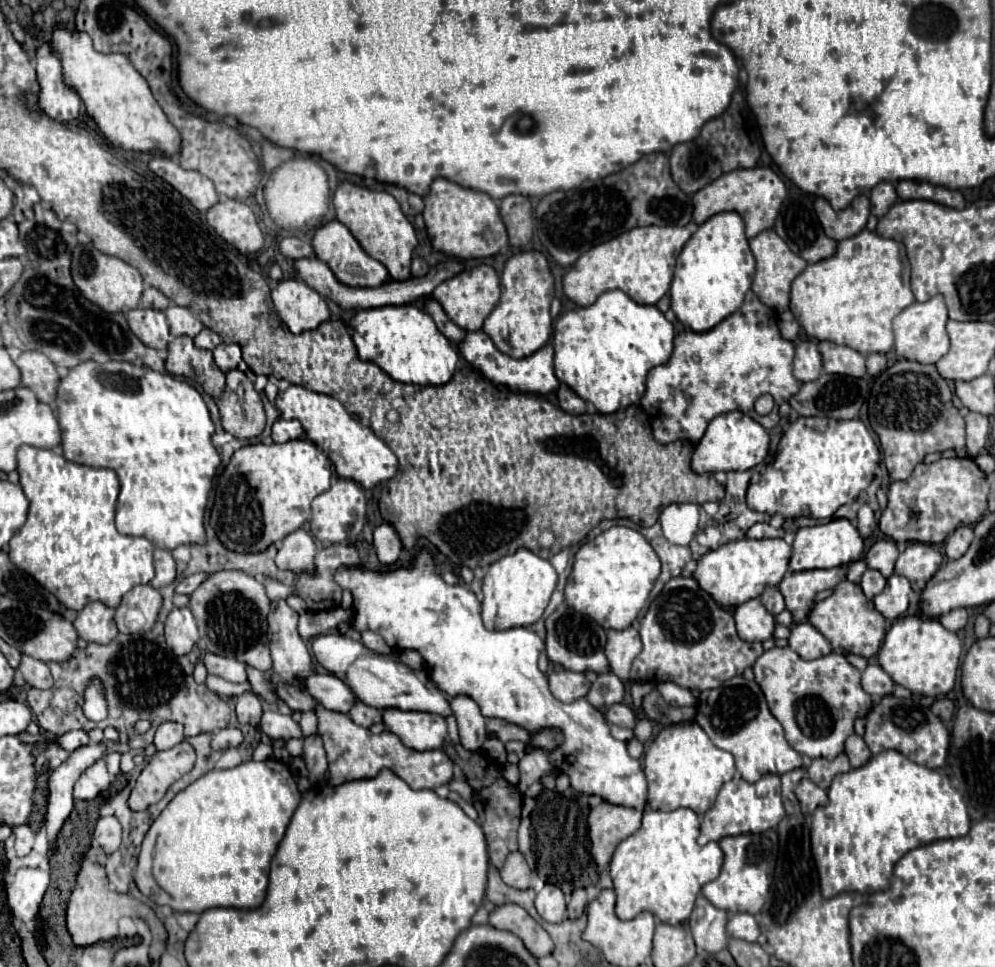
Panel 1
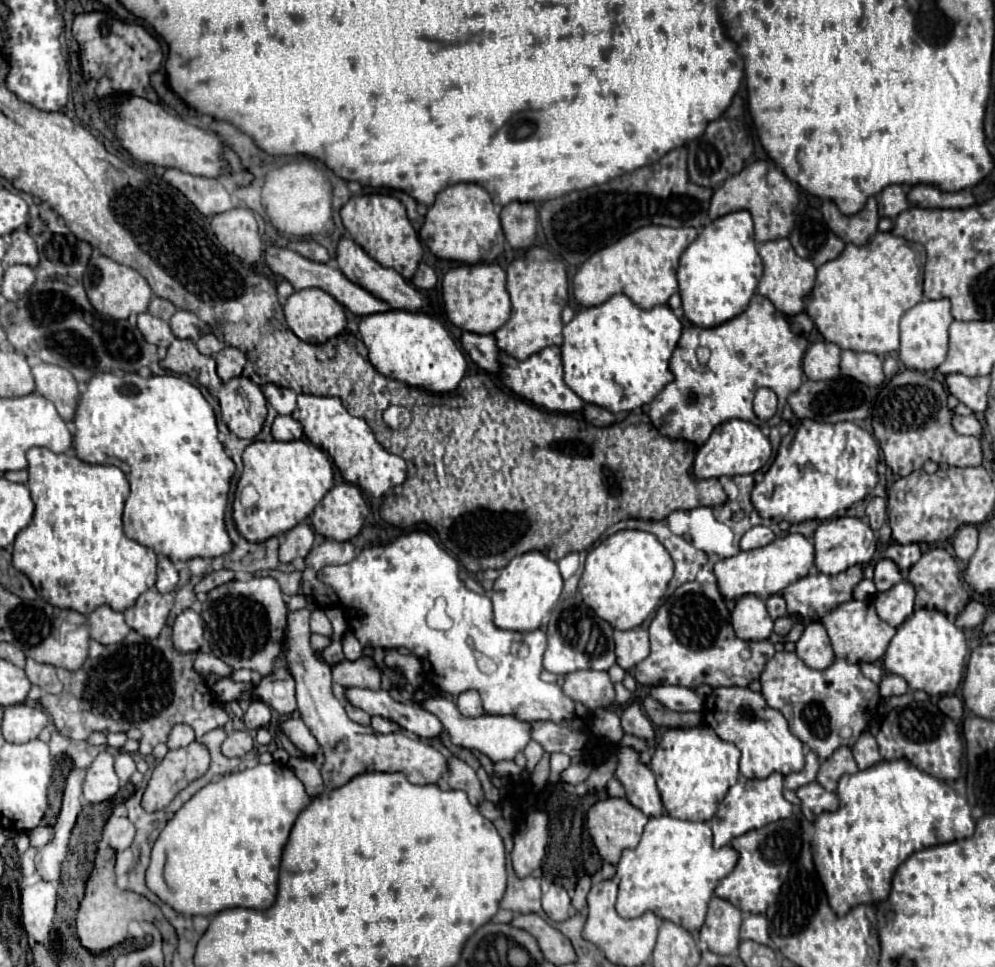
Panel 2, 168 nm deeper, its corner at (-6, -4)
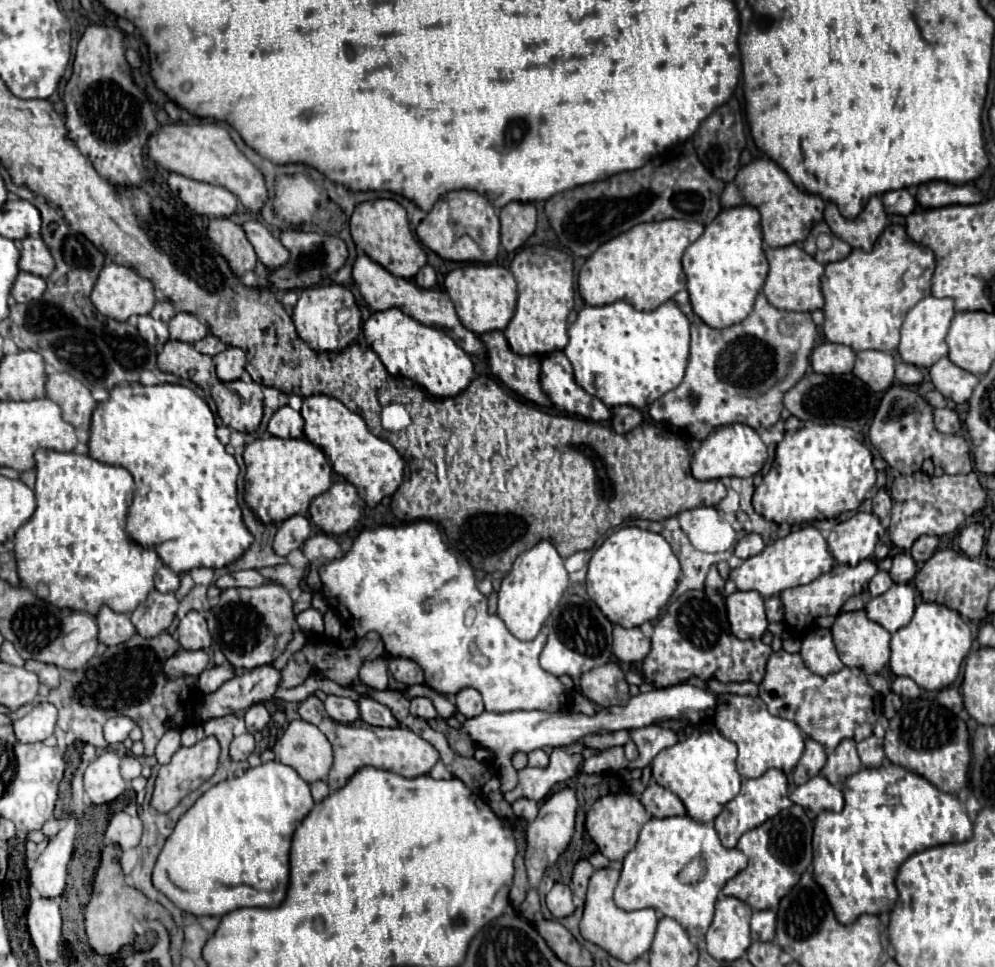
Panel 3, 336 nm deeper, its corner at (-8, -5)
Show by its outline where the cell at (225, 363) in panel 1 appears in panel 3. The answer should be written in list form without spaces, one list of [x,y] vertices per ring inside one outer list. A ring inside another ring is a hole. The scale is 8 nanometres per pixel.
[[[228,347],[226,351],[222,351],[220,355],[214,357],[214,365],[216,365],[216,373],[222,381],[236,381],[244,373],[246,355],[242,349]]]

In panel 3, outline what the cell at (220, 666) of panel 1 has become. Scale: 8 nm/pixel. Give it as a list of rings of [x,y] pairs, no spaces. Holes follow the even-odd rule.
[[[180,649],[174,657],[168,659],[164,671],[168,679],[178,679],[182,675],[200,675],[208,667],[210,659],[204,651],[184,651]]]

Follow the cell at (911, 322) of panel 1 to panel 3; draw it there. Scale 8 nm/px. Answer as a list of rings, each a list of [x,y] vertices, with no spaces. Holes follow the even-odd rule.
[[[926,297],[916,307],[912,307],[902,323],[902,339],[898,345],[898,353],[904,363],[926,367],[930,369],[938,359],[948,355],[946,347],[946,333],[950,329],[954,317],[954,301],[952,299],[938,299],[938,297]]]

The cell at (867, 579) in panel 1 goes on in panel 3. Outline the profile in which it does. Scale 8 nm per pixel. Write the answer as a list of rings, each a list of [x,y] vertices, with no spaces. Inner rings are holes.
[[[898,553],[892,559],[892,569],[890,569],[890,577],[894,583],[910,583],[916,575],[918,567],[914,563],[914,559],[906,553]]]

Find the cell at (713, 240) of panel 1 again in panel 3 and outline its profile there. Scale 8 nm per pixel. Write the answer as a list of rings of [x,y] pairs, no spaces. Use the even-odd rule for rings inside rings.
[[[740,205],[722,209],[704,233],[684,251],[682,267],[686,273],[690,303],[694,313],[706,325],[724,329],[748,317],[768,275],[768,263],[762,247],[758,211],[750,205]]]

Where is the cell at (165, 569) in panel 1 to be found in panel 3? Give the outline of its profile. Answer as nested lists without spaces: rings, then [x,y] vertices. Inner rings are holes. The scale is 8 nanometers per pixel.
[[[166,565],[158,567],[154,581],[156,581],[156,589],[160,593],[174,593],[178,589],[178,585],[180,585],[180,577]]]

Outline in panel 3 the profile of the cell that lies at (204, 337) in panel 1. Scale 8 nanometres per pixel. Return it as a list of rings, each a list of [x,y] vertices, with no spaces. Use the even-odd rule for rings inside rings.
[[[208,333],[204,339],[196,341],[194,347],[196,347],[200,353],[206,353],[206,355],[218,355],[218,353],[222,353],[222,351],[226,349],[226,345],[224,345],[218,337],[214,337],[212,333]]]

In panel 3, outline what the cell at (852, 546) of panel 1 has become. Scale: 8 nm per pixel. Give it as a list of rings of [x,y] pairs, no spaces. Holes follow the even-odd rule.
[[[856,513],[852,519],[838,523],[828,535],[830,555],[844,565],[854,567],[862,559],[872,557],[884,527],[872,513]]]

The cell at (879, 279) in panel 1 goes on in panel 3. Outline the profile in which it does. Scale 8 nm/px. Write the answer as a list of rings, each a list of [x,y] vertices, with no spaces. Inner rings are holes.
[[[888,225],[872,251],[852,249],[852,253],[836,263],[828,263],[822,277],[824,293],[824,325],[822,331],[828,341],[852,347],[854,351],[876,349],[876,351],[894,351],[900,343],[900,327],[906,313],[924,297],[930,295],[930,279],[934,273],[934,253],[928,247],[914,243],[902,225]]]

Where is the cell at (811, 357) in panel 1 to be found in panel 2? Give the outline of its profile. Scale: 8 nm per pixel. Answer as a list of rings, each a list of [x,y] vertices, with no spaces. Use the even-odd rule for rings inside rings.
[[[816,342],[806,350],[804,374],[810,380],[836,378],[840,372],[840,348],[832,342]]]

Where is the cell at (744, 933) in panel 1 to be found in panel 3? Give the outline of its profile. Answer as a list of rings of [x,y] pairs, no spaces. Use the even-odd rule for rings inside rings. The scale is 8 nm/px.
[[[754,911],[750,929],[752,941],[774,941],[774,927],[776,927],[776,913],[774,911]]]

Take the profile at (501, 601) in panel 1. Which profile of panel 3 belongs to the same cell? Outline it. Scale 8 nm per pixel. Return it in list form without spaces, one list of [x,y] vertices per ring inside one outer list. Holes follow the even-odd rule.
[[[540,541],[532,549],[520,553],[512,565],[512,571],[502,579],[498,591],[498,617],[504,621],[504,625],[514,637],[530,641],[542,629],[542,623],[558,605],[566,587],[568,587],[568,573],[564,569],[558,551],[550,541]]]

